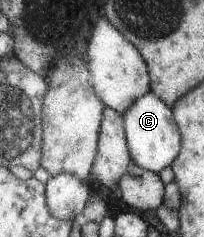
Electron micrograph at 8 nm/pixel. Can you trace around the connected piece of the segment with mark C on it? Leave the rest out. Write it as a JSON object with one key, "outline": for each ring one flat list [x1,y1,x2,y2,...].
{"outline":[[147,91,125,113,123,123,133,162,143,170,159,173,174,162,181,150,181,133,175,124,171,107,163,103,155,93]]}

